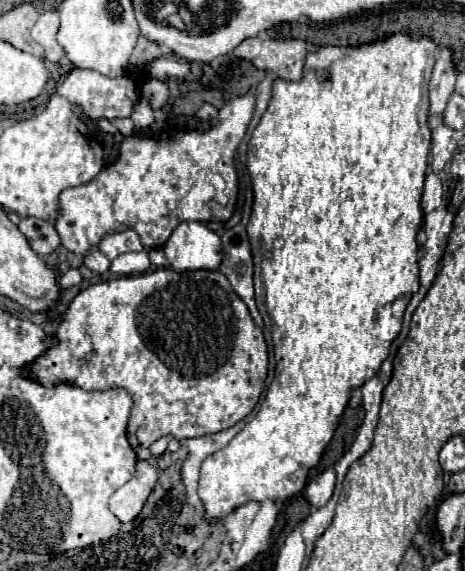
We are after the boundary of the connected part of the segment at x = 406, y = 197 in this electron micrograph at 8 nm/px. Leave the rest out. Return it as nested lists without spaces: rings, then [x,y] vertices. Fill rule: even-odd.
[[[392,33],[384,39],[376,39],[376,41],[370,41],[370,43],[362,43],[358,47],[318,47],[316,51],[308,51],[306,55],[306,63],[304,63],[304,75],[300,81],[284,81],[284,79],[274,79],[272,83],[272,97],[268,101],[268,109],[266,113],[262,115],[258,127],[254,129],[250,141],[248,141],[248,159],[246,159],[246,165],[248,165],[248,173],[250,173],[250,179],[252,179],[252,191],[254,191],[254,205],[252,205],[252,215],[250,215],[250,221],[248,221],[248,237],[250,237],[250,243],[252,243],[252,255],[254,255],[254,287],[256,291],[264,291],[264,303],[268,307],[268,315],[272,319],[272,341],[274,341],[274,353],[276,353],[276,359],[278,359],[278,364],[275,370],[276,379],[274,383],[270,385],[268,393],[266,393],[266,399],[264,403],[260,405],[260,411],[256,413],[256,417],[244,425],[244,429],[220,451],[212,453],[204,463],[202,463],[202,471],[200,471],[200,487],[198,487],[198,495],[204,503],[204,509],[206,509],[206,515],[208,519],[222,519],[226,517],[230,511],[234,511],[236,507],[248,503],[248,501],[266,501],[266,499],[274,499],[274,501],[287,501],[292,495],[296,493],[301,493],[308,480],[308,471],[310,467],[314,467],[318,461],[320,461],[320,455],[324,451],[324,447],[328,445],[328,441],[332,439],[334,435],[334,429],[338,425],[338,419],[340,415],[344,413],[346,405],[348,405],[348,399],[350,399],[350,393],[352,393],[352,387],[360,387],[364,385],[368,379],[372,379],[378,371],[380,371],[380,365],[382,361],[386,359],[388,355],[388,349],[390,349],[390,343],[392,339],[400,333],[402,329],[402,315],[404,315],[404,309],[406,305],[410,303],[410,293],[418,289],[418,241],[416,241],[416,233],[422,225],[422,209],[420,209],[420,197],[422,197],[422,191],[424,191],[424,179],[426,179],[426,169],[428,169],[428,151],[430,151],[430,127],[428,127],[428,81],[430,81],[430,75],[432,75],[432,67],[434,67],[434,61],[436,61],[436,43],[422,35],[422,37],[414,37],[414,35],[408,35],[408,33]],[[266,251],[272,253],[270,259],[266,259]]]

